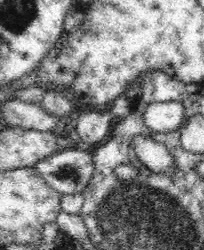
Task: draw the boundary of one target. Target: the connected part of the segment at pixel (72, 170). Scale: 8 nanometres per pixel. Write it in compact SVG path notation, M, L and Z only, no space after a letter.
M86 147L61 148L33 165L40 177L61 194L82 194L92 177L94 164L92 154Z

